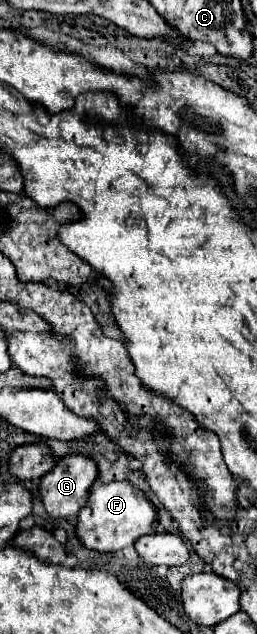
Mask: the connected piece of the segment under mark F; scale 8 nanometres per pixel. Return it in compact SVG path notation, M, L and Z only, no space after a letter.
M95 482L91 488L89 504L79 512L77 536L81 542L97 552L117 552L125 546L135 544L137 538L151 534L157 522L157 512L143 490L135 488L131 482Z

